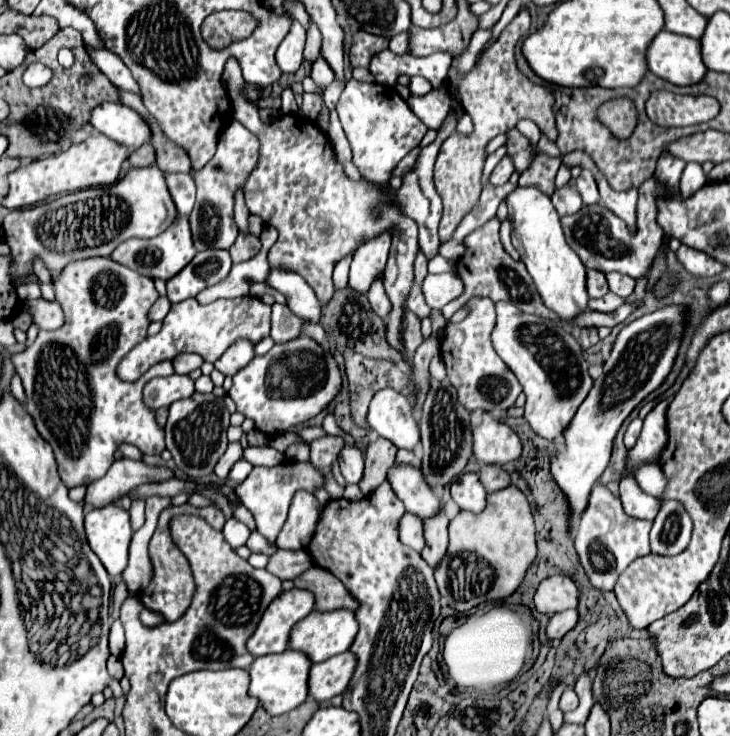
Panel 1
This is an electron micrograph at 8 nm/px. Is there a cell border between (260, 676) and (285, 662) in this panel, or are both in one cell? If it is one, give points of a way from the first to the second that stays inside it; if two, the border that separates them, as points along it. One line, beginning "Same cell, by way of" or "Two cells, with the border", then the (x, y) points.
Same cell, by way of (271, 678)

